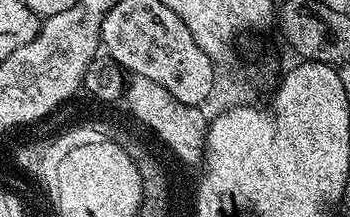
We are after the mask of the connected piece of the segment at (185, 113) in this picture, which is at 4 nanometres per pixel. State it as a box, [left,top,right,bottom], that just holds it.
[125,75,208,163]

